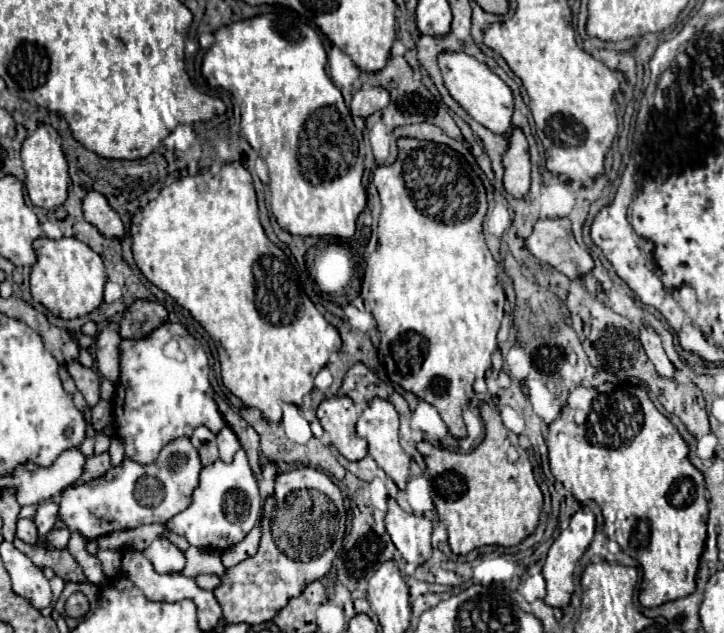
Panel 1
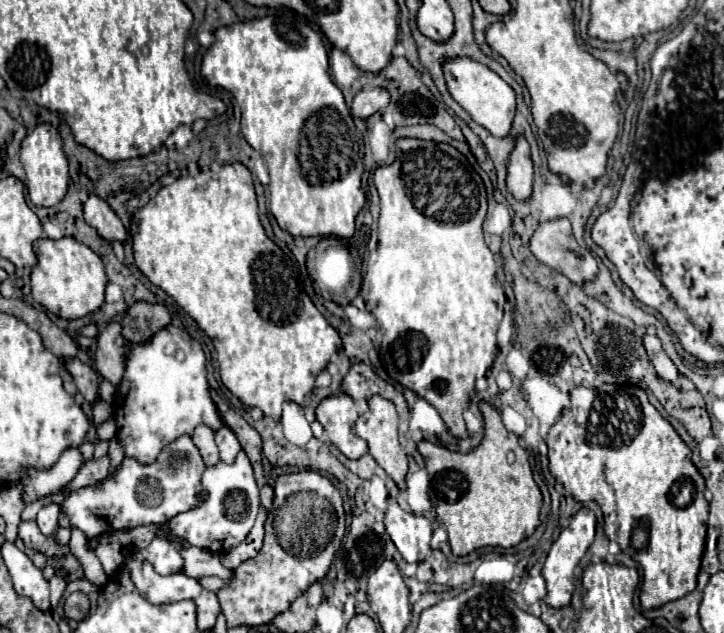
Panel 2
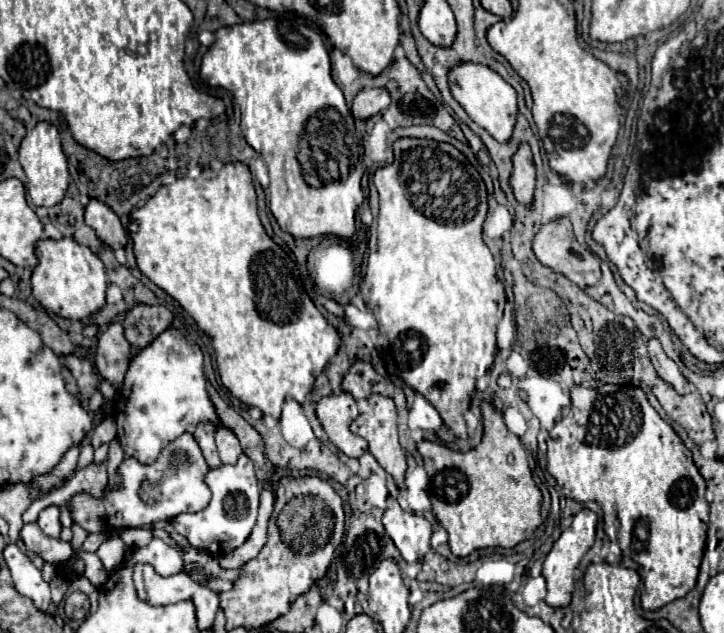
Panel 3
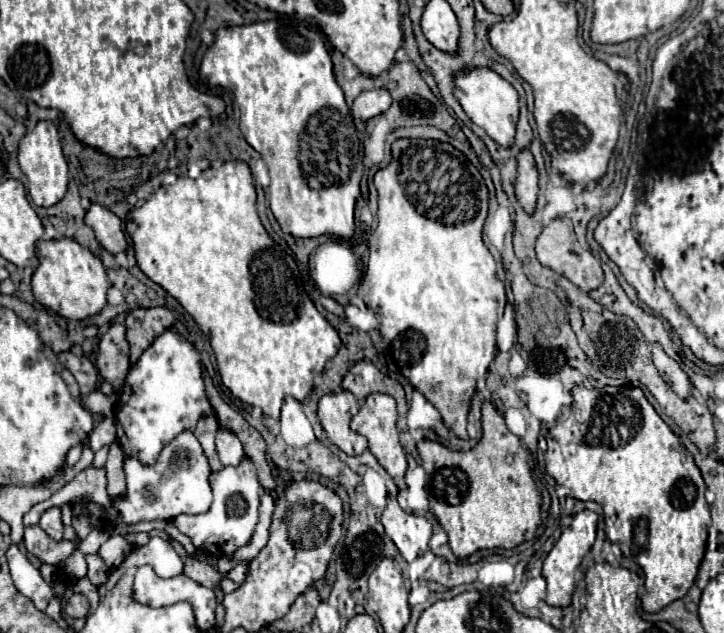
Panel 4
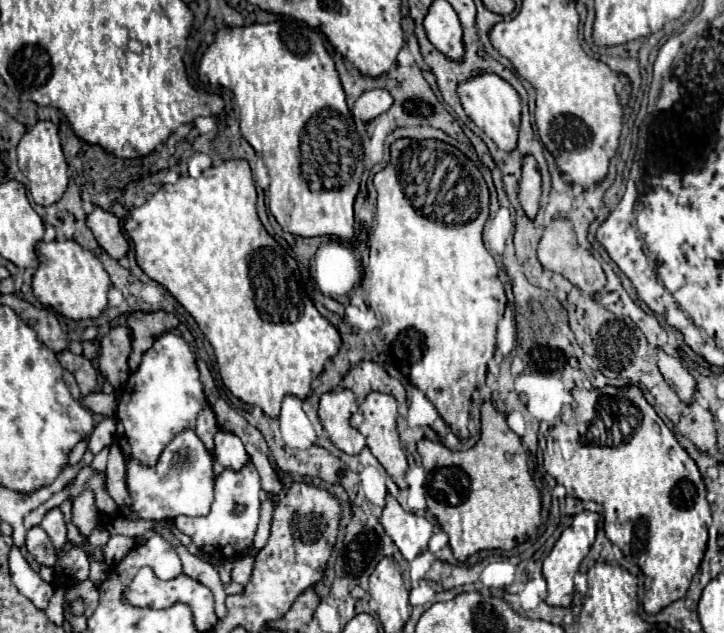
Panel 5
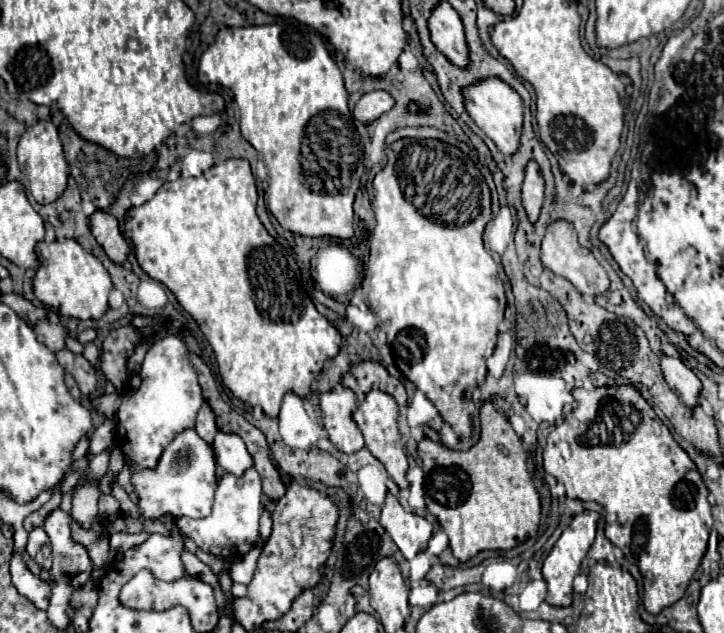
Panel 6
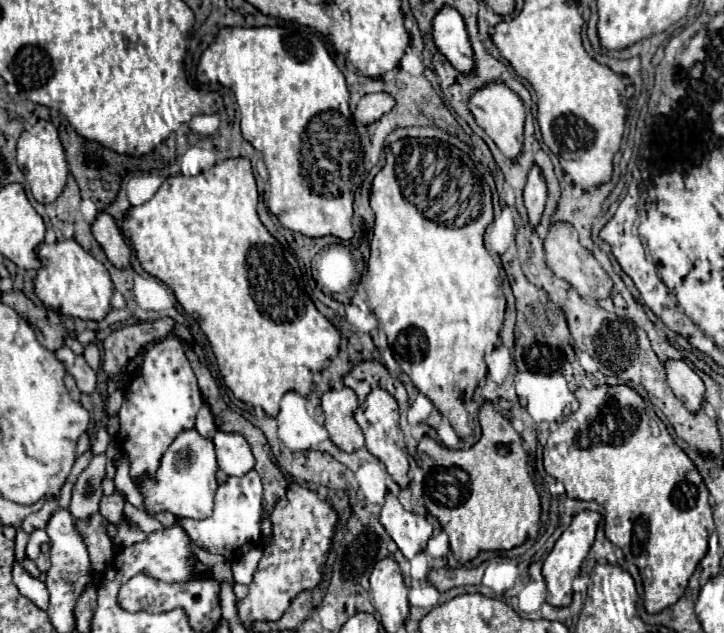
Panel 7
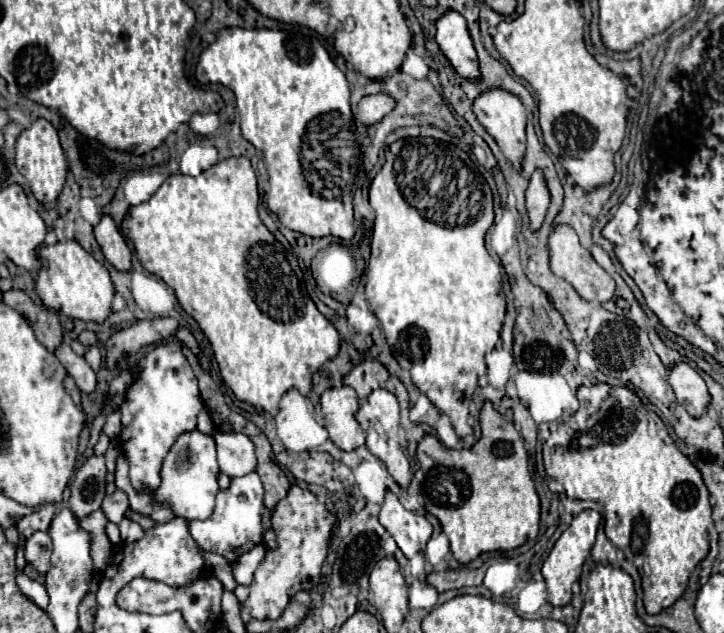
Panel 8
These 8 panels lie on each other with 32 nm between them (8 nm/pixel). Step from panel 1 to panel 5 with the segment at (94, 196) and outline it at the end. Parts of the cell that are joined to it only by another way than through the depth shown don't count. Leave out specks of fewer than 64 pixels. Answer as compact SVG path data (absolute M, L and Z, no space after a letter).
M94 208L92 214L88 214L88 228L92 230L98 244L106 250L106 254L114 260L120 260L128 252L128 242L120 230L120 222L114 214Z

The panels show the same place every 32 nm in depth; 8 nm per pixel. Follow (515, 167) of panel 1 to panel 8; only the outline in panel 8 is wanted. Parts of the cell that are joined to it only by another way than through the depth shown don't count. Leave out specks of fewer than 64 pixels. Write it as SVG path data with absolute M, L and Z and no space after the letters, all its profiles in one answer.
M534 172L530 186L526 190L526 208L528 208L528 216L530 216L530 230L536 232L542 228L546 212L550 206L550 192L544 180L542 172Z

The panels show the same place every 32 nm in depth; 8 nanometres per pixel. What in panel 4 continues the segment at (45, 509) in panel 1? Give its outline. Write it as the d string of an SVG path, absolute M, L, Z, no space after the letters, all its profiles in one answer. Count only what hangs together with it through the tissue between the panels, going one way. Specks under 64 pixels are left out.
M50 508L48 512L42 514L40 518L40 528L56 542L62 540L64 536L64 524L62 524L62 514L60 514L60 508Z

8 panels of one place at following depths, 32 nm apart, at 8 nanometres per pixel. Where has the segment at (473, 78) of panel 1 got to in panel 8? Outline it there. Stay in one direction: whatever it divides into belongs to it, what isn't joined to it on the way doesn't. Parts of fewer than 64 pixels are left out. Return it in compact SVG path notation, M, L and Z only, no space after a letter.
M496 88L496 90L484 92L482 96L476 98L474 112L476 112L480 124L498 142L502 154L512 164L512 168L520 172L522 160L524 160L524 154L526 154L526 108L524 108L524 104L514 94Z

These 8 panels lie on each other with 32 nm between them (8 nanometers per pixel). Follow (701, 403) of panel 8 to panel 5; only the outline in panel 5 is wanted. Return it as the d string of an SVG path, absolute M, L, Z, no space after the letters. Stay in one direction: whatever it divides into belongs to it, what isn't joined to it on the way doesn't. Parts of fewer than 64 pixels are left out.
M656 352L656 354L658 354L658 368L660 368L664 380L668 382L668 386L678 394L678 398L684 404L692 404L694 392L698 388L696 378L680 364L680 360L668 356L666 352Z

